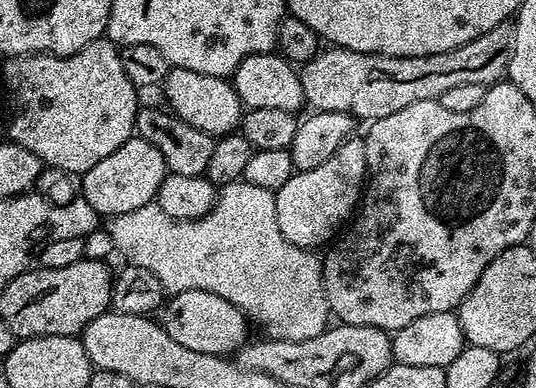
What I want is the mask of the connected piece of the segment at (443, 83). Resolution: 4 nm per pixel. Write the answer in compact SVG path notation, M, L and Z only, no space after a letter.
M506 21L497 24L497 28L489 28L485 36L461 44L461 48L437 52L433 56L394 58L331 46L301 66L299 79L303 101L312 111L341 112L350 114L355 120L374 120L401 112L401 108L409 108L409 104L417 104L417 100L437 100L441 92L460 84L488 87L506 75L512 37L512 23Z

